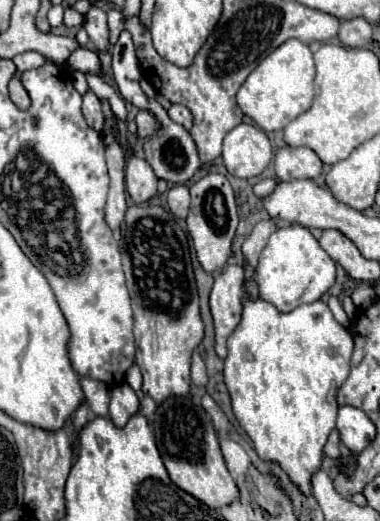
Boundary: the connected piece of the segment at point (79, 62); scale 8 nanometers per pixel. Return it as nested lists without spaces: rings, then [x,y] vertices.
[[[76,48],[70,58],[66,60],[70,72],[82,72],[82,74],[96,74],[96,76],[102,76],[102,64],[100,64],[100,58],[94,50],[90,48]]]

